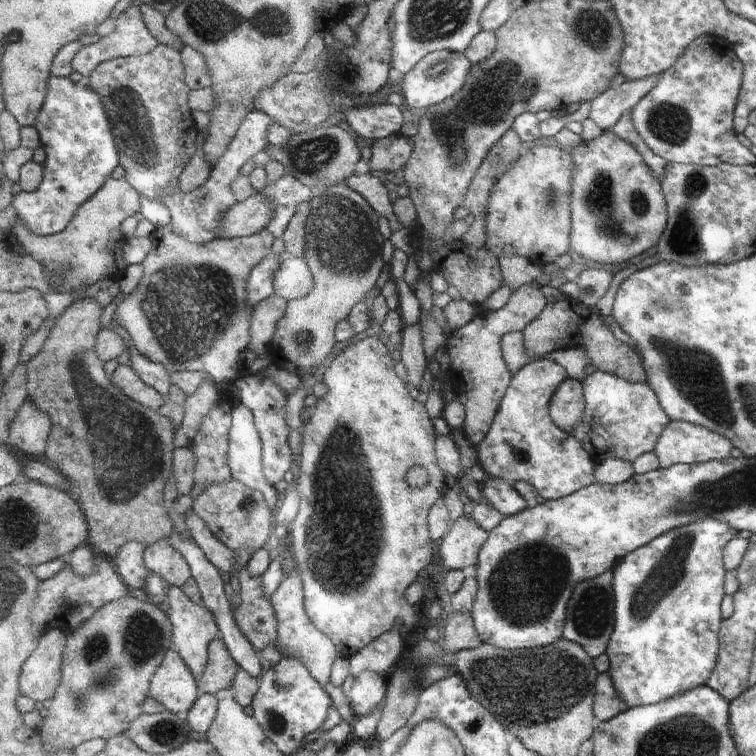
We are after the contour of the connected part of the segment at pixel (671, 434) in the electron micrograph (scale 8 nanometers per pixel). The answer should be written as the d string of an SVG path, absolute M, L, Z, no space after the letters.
M671 420L655 445L654 452L659 467L668 469L677 463L690 465L727 459L733 447L726 437L710 429Z

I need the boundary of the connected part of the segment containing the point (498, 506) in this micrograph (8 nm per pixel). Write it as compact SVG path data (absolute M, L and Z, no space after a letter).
M487 476L480 489L483 499L504 517L519 514L529 507L526 500L504 480Z

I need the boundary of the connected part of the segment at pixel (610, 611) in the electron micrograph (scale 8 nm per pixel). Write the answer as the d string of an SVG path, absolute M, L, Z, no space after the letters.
M610 569L592 580L582 580L580 584L575 585L567 605L567 619L562 638L582 646L595 660L598 656L604 655L610 646L615 627L614 617L614 573Z

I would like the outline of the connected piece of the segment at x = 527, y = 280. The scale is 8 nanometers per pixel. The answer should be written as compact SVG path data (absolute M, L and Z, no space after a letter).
M518 255L501 257L500 265L502 265L503 285L514 289L531 285L533 280L542 274L540 265Z

